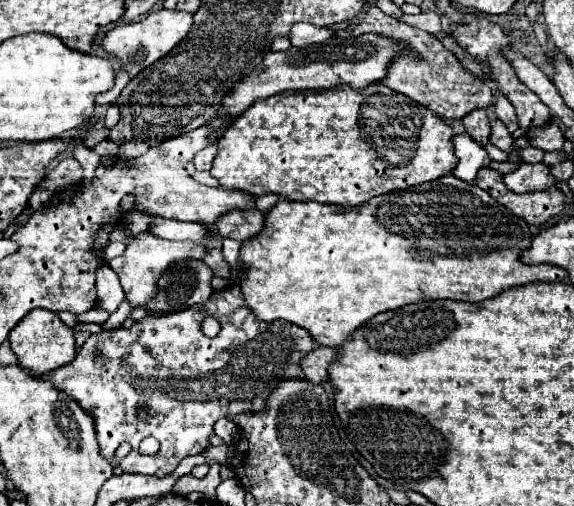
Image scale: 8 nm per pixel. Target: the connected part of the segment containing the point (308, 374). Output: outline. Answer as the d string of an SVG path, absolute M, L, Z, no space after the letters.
M326 346L314 348L314 352L306 354L302 360L304 378L314 384L328 382L328 368L336 356L338 356L336 348L326 348Z

